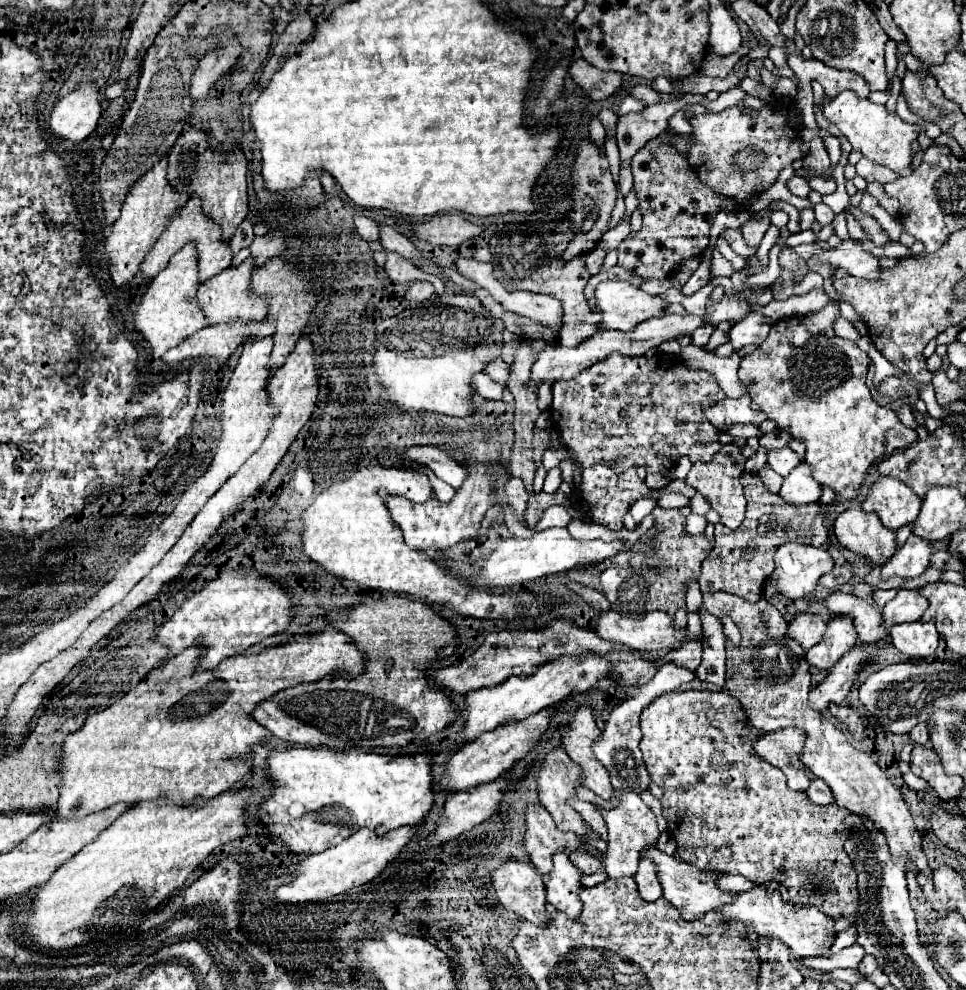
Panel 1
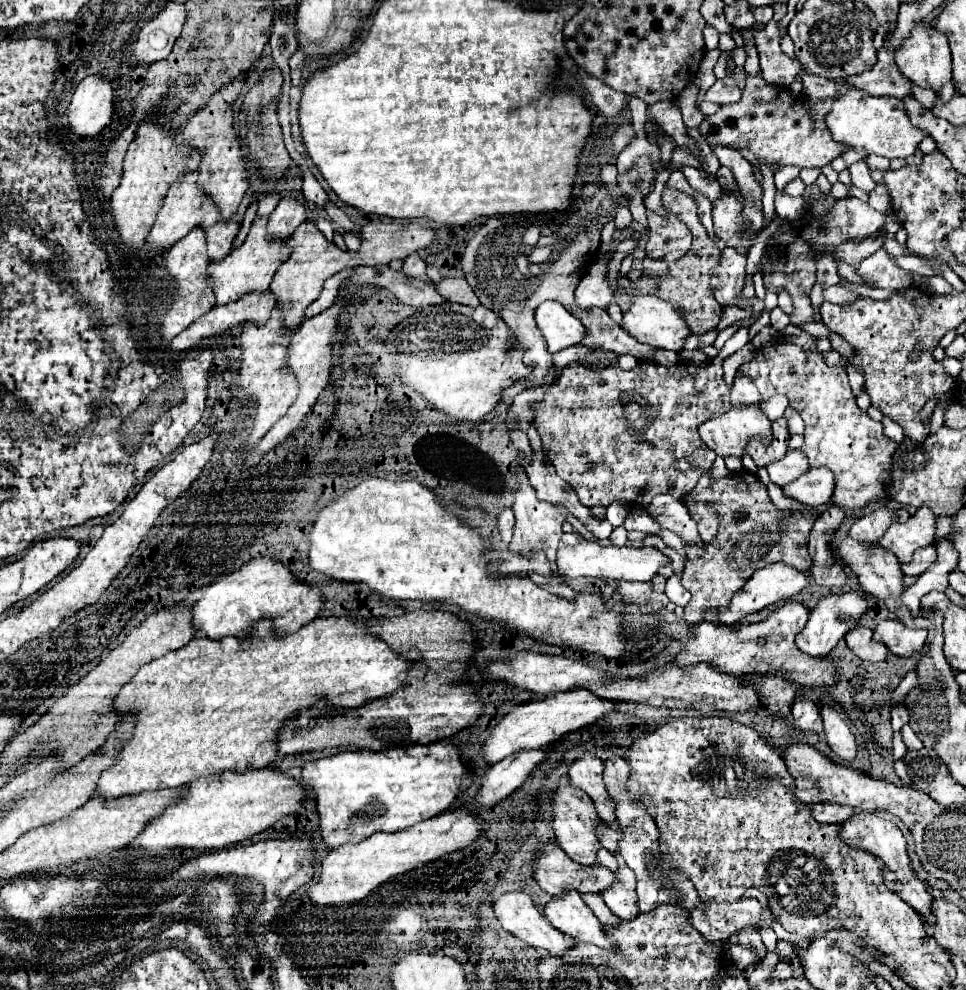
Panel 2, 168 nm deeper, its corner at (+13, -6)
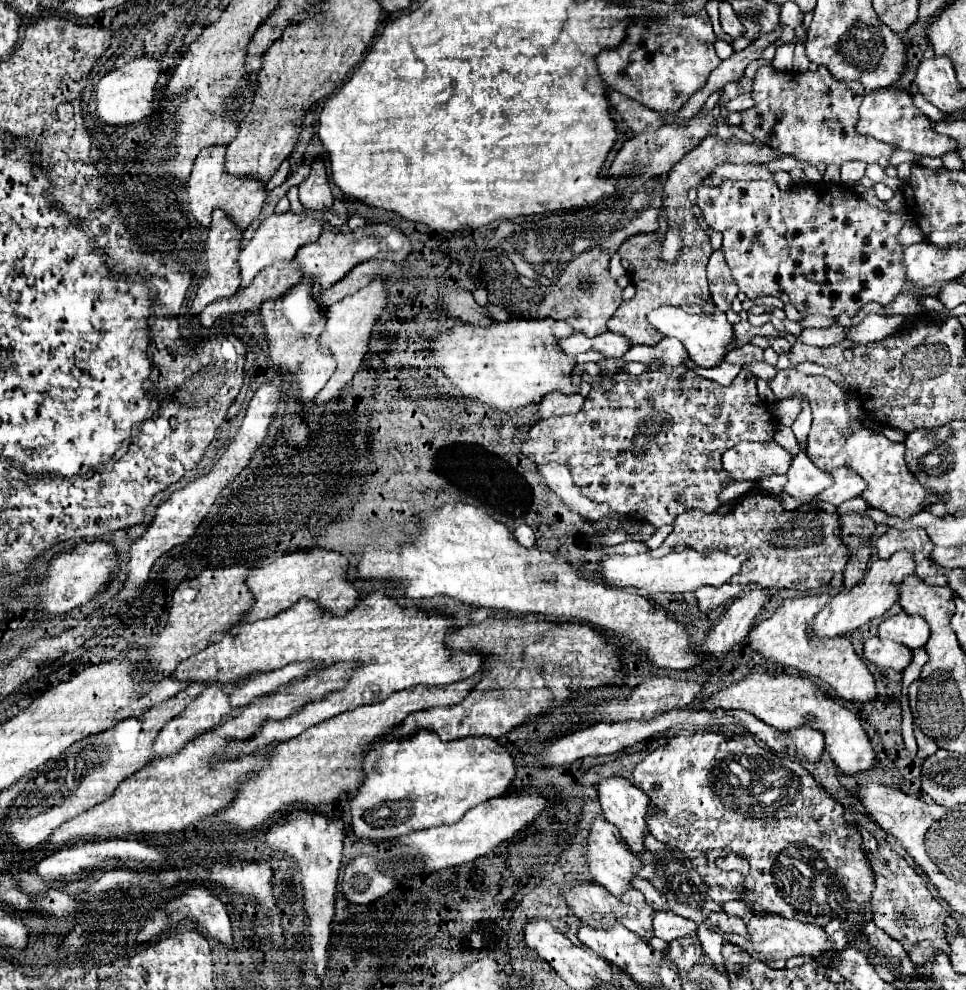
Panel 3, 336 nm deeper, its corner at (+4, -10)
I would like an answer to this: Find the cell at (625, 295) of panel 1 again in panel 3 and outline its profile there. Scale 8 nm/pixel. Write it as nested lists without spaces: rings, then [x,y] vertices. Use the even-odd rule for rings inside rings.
[[[664,304],[656,310],[652,310],[648,316],[646,316],[648,324],[652,328],[656,328],[662,336],[666,338],[678,338],[690,358],[698,364],[698,366],[704,366],[704,368],[714,368],[718,366],[718,362],[726,356],[726,350],[724,346],[732,342],[732,324],[726,320],[726,314],[716,310],[714,314],[686,314],[682,308],[678,306],[672,306],[672,304]]]

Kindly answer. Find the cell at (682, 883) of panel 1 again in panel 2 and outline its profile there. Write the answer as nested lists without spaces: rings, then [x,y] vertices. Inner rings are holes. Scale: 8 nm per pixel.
[[[755,898],[739,902],[703,902],[703,908],[689,912],[691,924],[709,940],[727,942],[731,936],[739,934],[745,928],[761,932],[761,928],[775,922],[769,906],[761,906]]]

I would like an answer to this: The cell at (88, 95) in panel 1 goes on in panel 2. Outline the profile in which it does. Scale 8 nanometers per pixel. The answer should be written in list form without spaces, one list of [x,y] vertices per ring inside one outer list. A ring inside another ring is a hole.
[[[93,74],[83,78],[69,104],[67,122],[79,136],[95,136],[107,128],[115,114],[115,90],[113,78]]]

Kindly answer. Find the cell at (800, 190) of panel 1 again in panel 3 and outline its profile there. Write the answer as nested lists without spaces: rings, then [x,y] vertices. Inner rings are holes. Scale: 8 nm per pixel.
[[[714,252],[708,262],[708,284],[710,284],[710,294],[718,310],[726,312],[732,306],[732,300],[738,294],[738,286],[732,278],[730,266],[724,260],[722,252]]]

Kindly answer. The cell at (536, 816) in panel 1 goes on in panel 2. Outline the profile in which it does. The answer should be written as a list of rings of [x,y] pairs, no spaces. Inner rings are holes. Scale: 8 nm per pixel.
[[[549,842],[545,846],[545,850],[541,852],[541,856],[535,860],[535,880],[551,896],[561,896],[561,892],[565,892],[565,888],[573,888],[579,894],[585,894],[585,892],[601,894],[609,886],[613,886],[615,874],[603,866],[581,866],[581,864],[569,860],[569,856],[565,856],[565,852],[555,842]]]

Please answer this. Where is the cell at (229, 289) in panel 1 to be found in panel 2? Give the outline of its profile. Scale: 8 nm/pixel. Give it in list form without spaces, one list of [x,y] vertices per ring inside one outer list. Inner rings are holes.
[[[257,216],[253,220],[251,232],[249,232],[247,240],[243,242],[243,246],[237,250],[231,250],[225,256],[225,260],[219,260],[217,264],[209,264],[209,276],[211,276],[213,292],[217,298],[215,306],[235,302],[239,296],[243,296],[247,292],[269,290],[269,284],[273,280],[275,270],[283,264],[283,260],[289,258],[291,246],[287,246],[287,240],[269,240],[267,222],[269,222],[269,216]]]

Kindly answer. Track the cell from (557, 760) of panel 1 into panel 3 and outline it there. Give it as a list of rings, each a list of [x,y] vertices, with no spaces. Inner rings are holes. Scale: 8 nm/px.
[[[594,816],[590,822],[590,834],[586,838],[586,862],[592,872],[594,882],[602,884],[614,896],[620,896],[630,886],[630,880],[636,876],[636,870],[640,866],[640,860],[624,844],[618,828],[598,816]]]

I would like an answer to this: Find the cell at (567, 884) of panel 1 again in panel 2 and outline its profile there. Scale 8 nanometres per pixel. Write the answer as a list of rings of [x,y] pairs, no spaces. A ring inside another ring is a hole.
[[[573,890],[559,898],[553,898],[553,902],[545,906],[545,918],[577,942],[591,942],[613,952],[617,950],[615,944],[607,938],[605,926],[597,920],[597,916],[583,902],[583,898]]]

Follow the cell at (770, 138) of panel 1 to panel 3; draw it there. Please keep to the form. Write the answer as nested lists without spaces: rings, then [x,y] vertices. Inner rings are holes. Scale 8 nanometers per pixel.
[[[760,66],[752,88],[752,98],[756,104],[746,112],[740,112],[740,128],[752,134],[754,140],[766,142],[776,152],[794,156],[808,166],[842,166],[850,160],[862,160],[886,168],[894,150],[880,140],[870,140],[870,136],[858,136],[854,132],[862,96],[864,88],[860,82],[838,82],[830,76],[830,72],[826,72],[826,68],[800,74],[778,72],[772,66]]]

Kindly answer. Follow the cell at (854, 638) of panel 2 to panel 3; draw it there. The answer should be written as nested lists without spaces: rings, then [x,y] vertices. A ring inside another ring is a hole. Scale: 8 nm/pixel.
[[[874,636],[864,642],[864,658],[882,668],[904,670],[912,662],[912,650],[890,640],[882,642]]]

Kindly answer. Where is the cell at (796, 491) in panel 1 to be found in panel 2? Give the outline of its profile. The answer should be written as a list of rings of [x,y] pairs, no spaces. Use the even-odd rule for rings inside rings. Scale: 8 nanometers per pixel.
[[[819,466],[819,468],[811,468],[807,474],[799,476],[795,482],[785,486],[783,492],[795,498],[797,502],[809,506],[821,506],[831,500],[833,488],[835,488],[833,472],[829,472],[829,468],[825,466]]]

